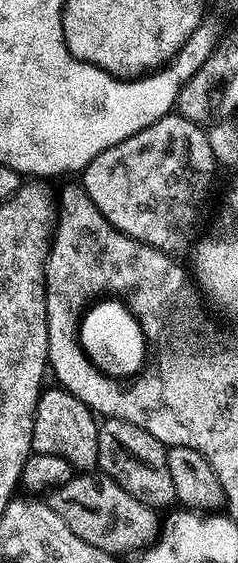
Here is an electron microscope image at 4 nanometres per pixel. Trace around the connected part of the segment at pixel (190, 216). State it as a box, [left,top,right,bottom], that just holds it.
[80,115,216,259]

